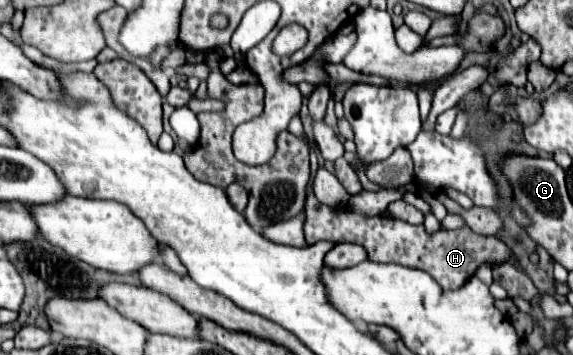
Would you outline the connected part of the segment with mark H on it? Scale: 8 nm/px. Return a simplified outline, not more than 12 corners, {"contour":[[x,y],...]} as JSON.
{"contour":[[306,198],[304,234],[362,244],[368,260],[456,290],[512,252],[470,228],[424,226]]}

